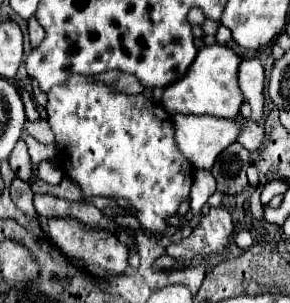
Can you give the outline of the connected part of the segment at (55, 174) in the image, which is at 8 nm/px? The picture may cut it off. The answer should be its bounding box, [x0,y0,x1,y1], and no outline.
[39,161,63,185]

